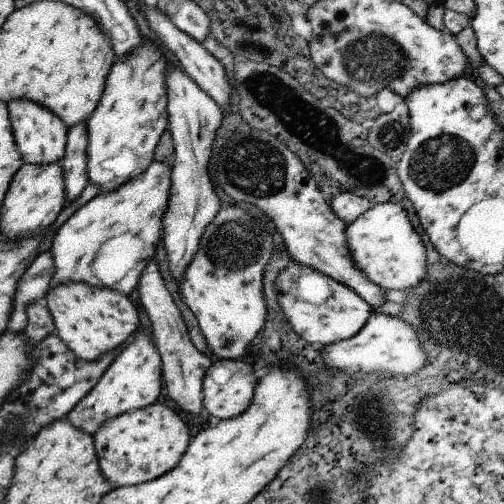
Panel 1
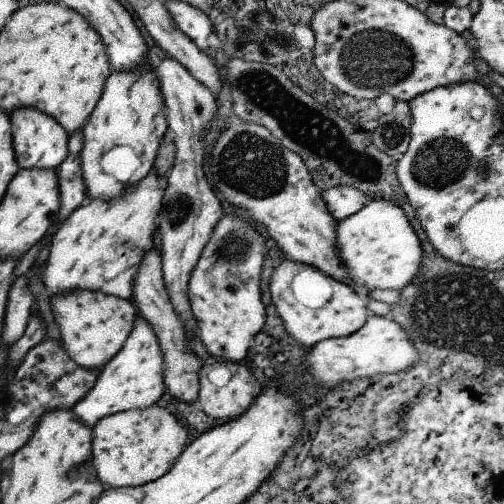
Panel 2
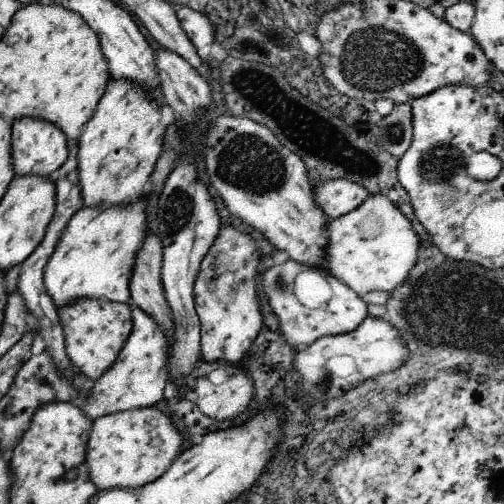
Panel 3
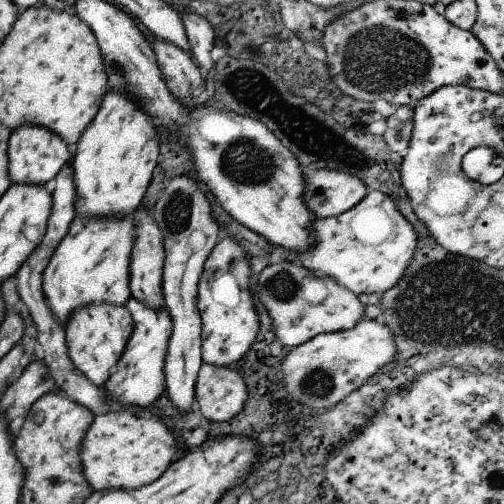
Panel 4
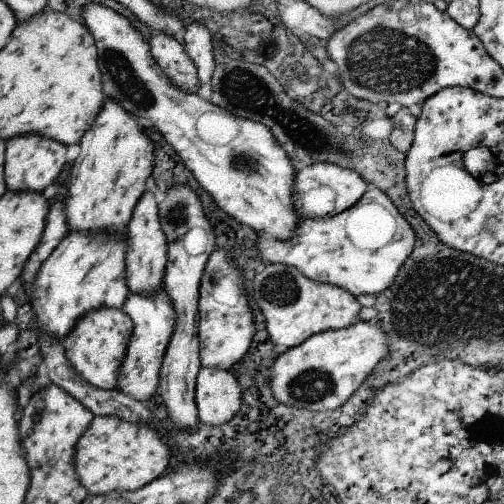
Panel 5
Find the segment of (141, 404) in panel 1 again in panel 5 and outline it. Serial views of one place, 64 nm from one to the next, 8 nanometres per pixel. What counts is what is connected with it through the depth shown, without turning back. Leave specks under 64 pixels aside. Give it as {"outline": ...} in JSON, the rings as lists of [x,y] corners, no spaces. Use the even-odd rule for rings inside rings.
{"outline":[[[159,286],[153,294],[135,294],[129,292],[127,302],[123,302],[121,312],[125,312],[135,324],[135,334],[131,334],[131,344],[127,346],[127,362],[123,366],[123,376],[119,382],[119,392],[129,394],[139,402],[147,402],[159,390],[159,374],[163,368],[163,358],[175,336],[175,326],[179,318],[175,314],[175,306],[169,300],[165,286]]]}

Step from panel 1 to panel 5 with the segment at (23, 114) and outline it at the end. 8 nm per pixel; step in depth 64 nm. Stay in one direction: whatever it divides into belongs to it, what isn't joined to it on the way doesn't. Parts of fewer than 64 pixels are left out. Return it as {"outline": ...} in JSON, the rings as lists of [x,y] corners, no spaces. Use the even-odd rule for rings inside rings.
{"outline":[[[31,134],[19,136],[13,142],[7,142],[7,150],[5,150],[3,178],[5,178],[7,192],[13,192],[13,194],[41,192],[43,188],[49,188],[49,184],[57,180],[63,164],[65,164],[65,148],[61,144],[47,138],[31,136]]]}

